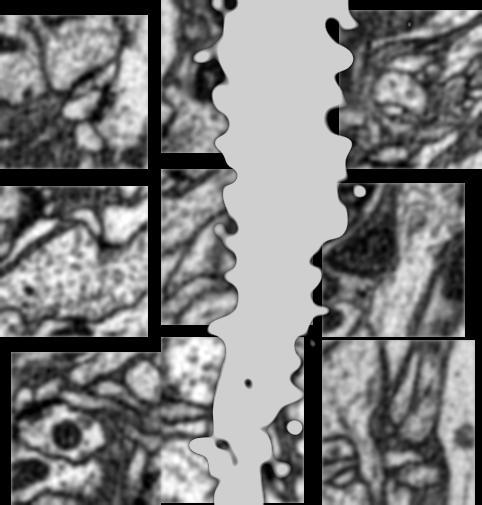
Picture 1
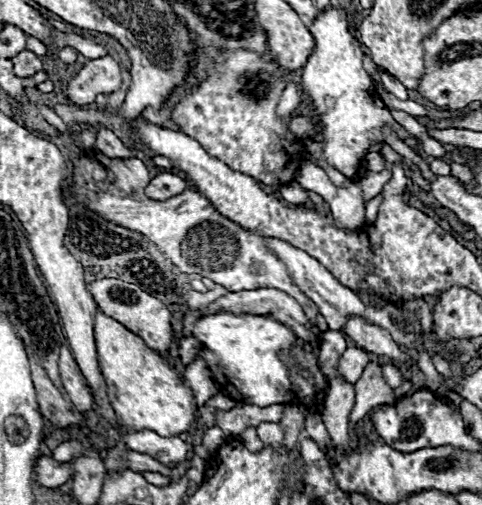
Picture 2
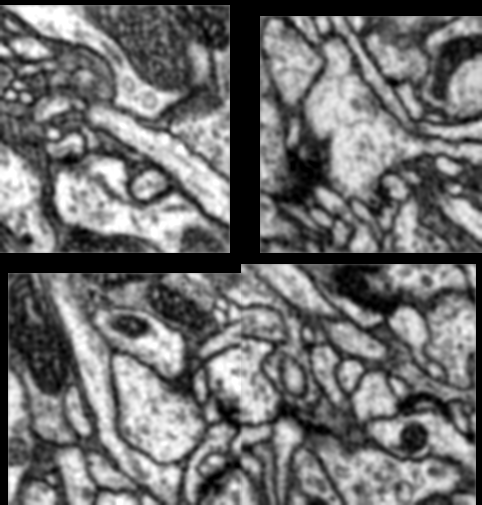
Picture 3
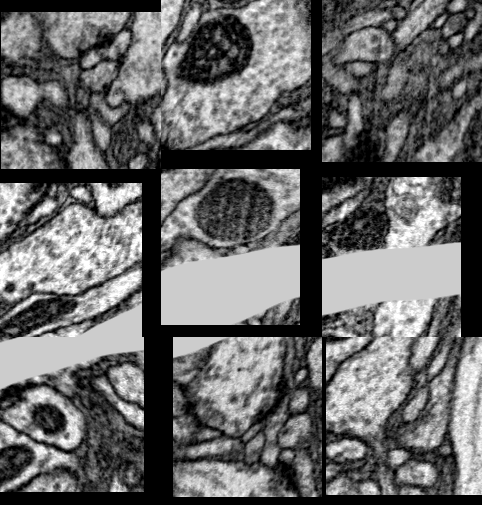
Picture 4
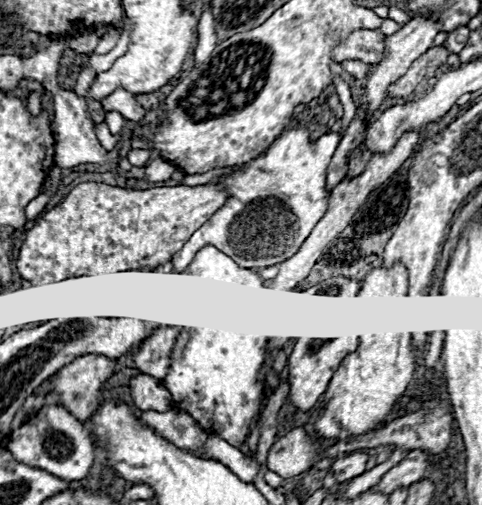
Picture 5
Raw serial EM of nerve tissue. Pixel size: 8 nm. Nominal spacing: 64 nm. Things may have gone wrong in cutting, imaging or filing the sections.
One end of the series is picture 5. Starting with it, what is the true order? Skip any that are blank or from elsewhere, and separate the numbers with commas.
5, 4, 1, 2, 3

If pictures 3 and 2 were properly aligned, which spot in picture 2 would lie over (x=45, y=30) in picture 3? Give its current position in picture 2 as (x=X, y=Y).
(x=70, y=20)

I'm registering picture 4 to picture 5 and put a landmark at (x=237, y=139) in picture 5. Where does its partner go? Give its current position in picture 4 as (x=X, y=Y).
(x=221, y=112)

